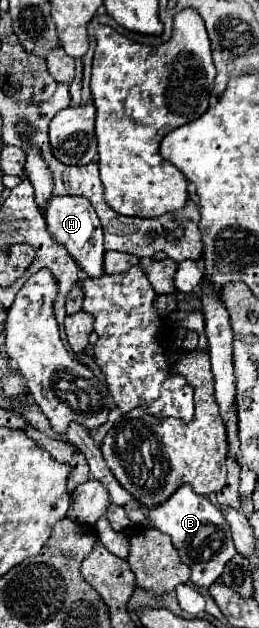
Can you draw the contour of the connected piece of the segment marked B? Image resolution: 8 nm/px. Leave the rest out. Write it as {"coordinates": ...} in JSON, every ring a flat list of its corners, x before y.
{"coordinates":[[190,485,178,487,178,491,174,491,174,495,170,495,170,499,166,499,166,503,160,503,158,507,140,505,140,511,152,521,156,529,170,535,182,563,186,563,192,569,190,581,198,587,206,589,208,585,212,585,220,577,224,565,236,555,234,543,220,507,212,505,206,497,194,493]]}

